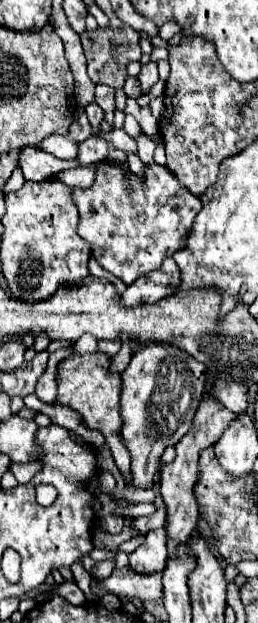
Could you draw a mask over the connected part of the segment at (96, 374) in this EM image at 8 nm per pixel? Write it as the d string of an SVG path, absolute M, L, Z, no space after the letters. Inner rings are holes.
M95 352L95 354L73 354L69 360L59 364L57 398L53 404L59 406L69 406L75 412L83 412L83 398L85 398L85 414L81 414L81 420L87 424L87 428L97 430L105 436L107 445L111 448L117 468L123 474L129 474L131 458L129 451L119 438L119 428L121 428L121 414L117 410L117 398L121 394L121 376L119 374L111 374L109 372L109 356L105 356L103 352Z

